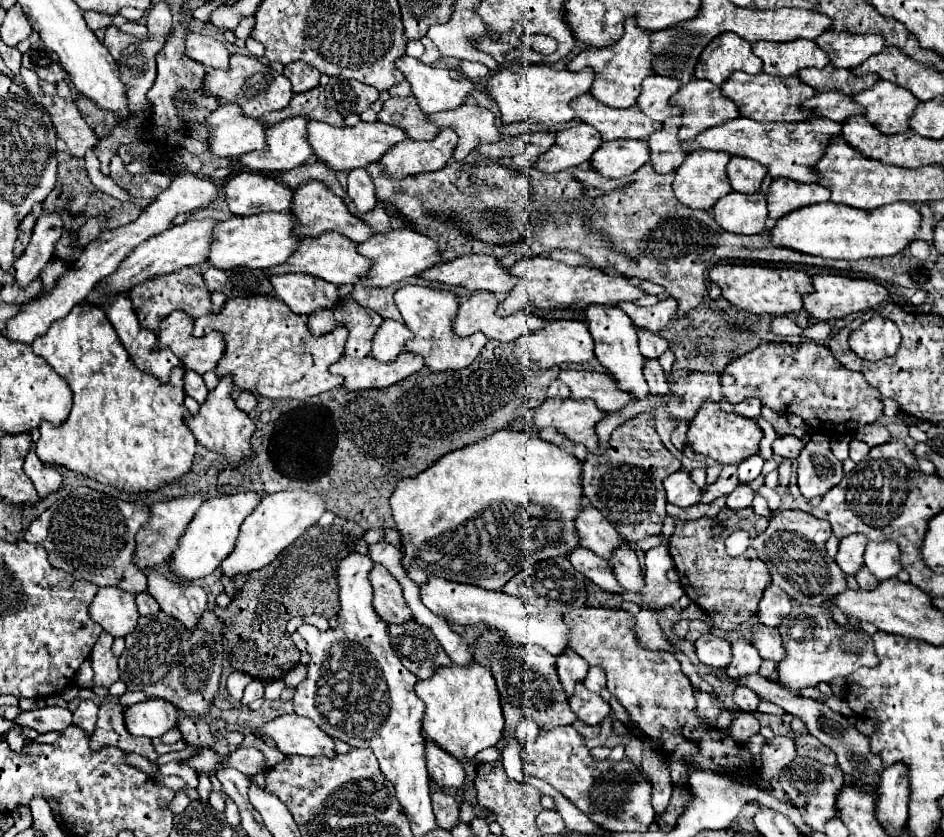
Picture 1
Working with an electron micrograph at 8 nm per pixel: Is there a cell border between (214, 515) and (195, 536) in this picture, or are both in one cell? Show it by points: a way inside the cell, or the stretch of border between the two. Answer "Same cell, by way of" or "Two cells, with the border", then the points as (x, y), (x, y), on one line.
Same cell, by way of (202, 524)

